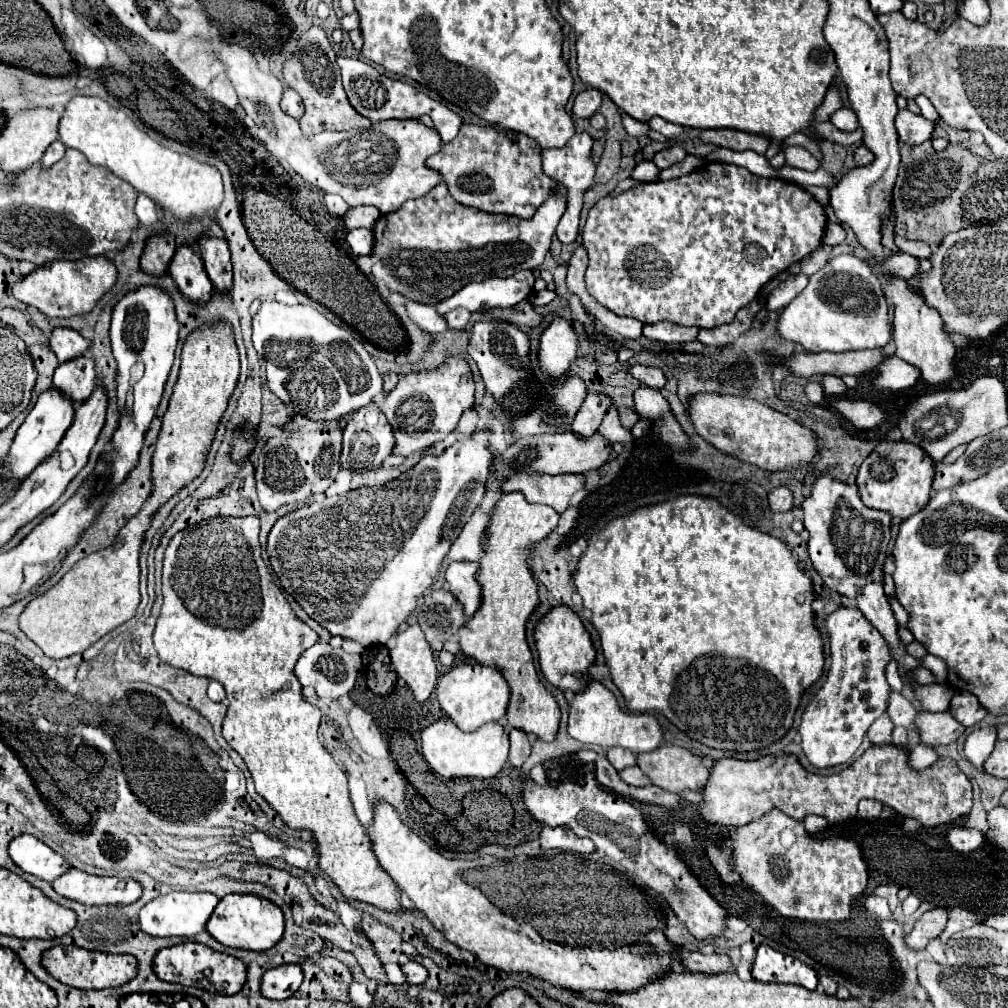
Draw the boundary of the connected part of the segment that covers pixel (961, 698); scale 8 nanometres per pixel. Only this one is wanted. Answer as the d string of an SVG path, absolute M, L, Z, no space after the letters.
M956 691L954 693L950 713L966 727L974 727L976 723L980 723L988 715L988 711L980 705L978 697L970 691Z

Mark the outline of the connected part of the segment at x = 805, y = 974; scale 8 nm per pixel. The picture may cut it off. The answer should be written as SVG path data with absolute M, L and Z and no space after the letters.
M760 945L756 961L752 967L752 977L756 981L776 981L776 983L794 983L806 989L818 987L818 973L804 965L802 961L784 955L768 945Z

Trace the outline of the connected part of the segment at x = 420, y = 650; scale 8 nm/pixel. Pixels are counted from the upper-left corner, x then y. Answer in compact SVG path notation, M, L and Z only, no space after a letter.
M408 625L404 631L400 631L396 635L396 645L394 649L390 651L390 661L396 669L396 675L400 679L406 681L406 685L410 687L412 691L412 697L416 703L424 703L430 693L434 691L436 687L436 681L438 681L438 671L436 671L436 661L434 661L434 651L430 649L428 641L424 639L424 633L420 629L420 625Z

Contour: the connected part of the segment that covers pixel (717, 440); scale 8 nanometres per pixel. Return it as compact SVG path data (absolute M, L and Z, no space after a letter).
M700 393L690 399L690 415L700 437L704 437L722 453L734 455L736 459L748 461L764 471L798 469L808 465L812 457L820 453L820 443L814 431L752 399Z

